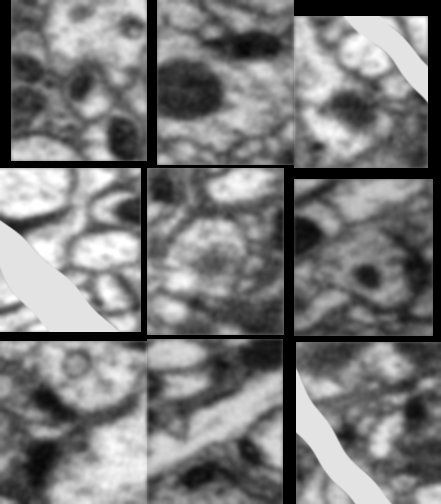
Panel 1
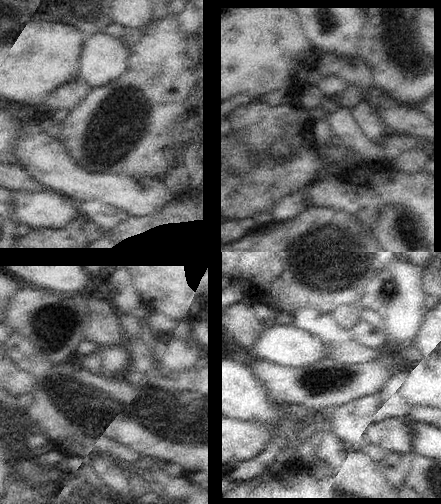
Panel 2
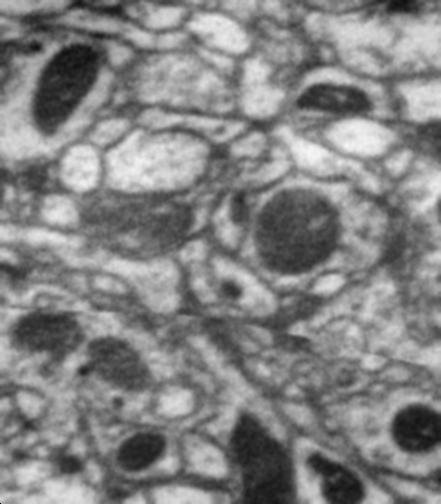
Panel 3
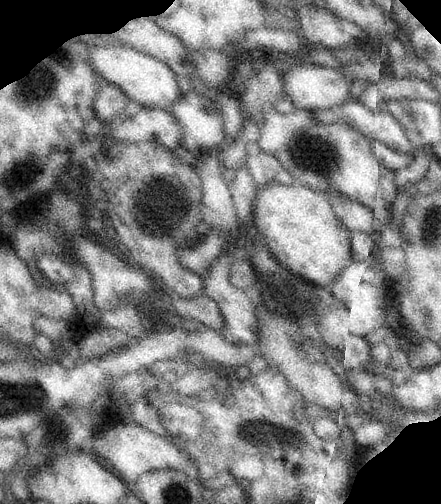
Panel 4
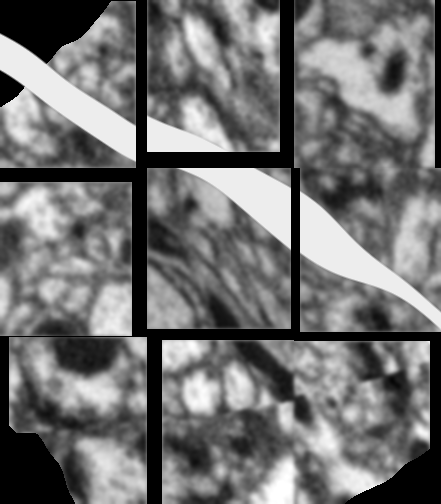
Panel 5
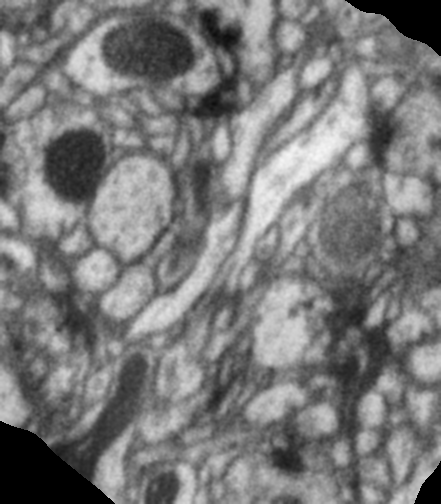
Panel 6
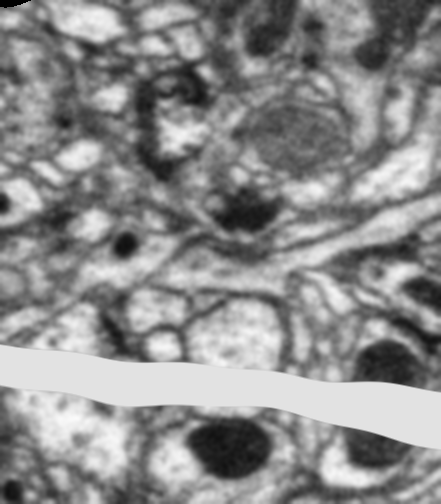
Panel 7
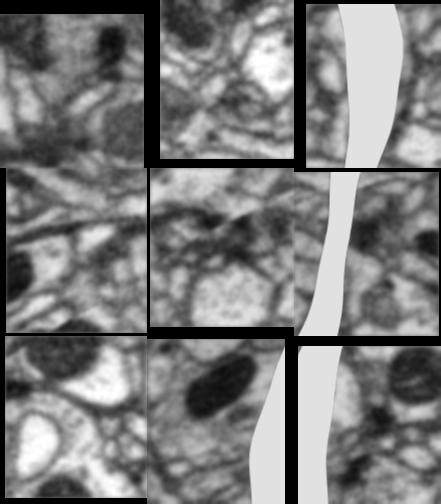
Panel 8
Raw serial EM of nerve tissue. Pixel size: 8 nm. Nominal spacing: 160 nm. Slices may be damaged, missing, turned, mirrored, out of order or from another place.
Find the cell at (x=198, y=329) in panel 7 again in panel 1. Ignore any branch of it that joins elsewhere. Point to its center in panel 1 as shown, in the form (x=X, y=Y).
(x=21, y=181)

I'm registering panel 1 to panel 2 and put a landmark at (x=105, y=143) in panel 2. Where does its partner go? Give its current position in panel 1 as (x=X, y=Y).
(x=370, y=133)

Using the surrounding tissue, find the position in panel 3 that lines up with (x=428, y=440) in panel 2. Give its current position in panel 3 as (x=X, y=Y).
(x=199, y=20)

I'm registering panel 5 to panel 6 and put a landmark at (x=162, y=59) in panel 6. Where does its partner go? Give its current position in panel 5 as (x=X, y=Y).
(x=25, y=225)

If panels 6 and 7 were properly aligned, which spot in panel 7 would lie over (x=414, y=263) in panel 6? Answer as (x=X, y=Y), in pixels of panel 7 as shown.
(x=294, y=68)

